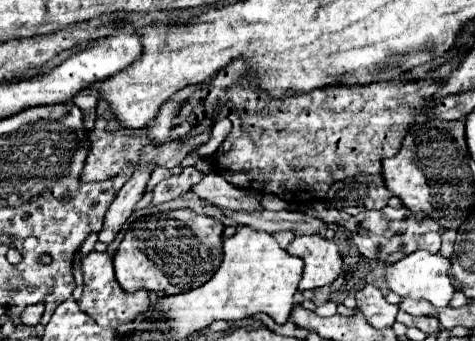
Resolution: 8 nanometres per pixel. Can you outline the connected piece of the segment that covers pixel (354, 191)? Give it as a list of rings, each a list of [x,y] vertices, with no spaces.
[[[373,174],[335,182],[327,192],[327,202],[337,210],[355,216],[365,210],[381,210],[391,196],[393,194],[387,190],[383,176]]]

